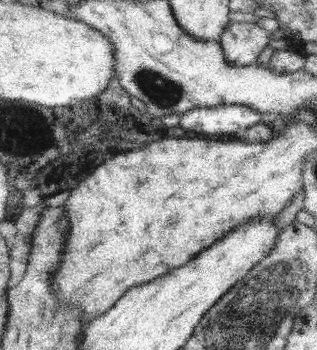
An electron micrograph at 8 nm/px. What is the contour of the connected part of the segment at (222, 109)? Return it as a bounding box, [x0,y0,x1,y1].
[182,105,264,134]

